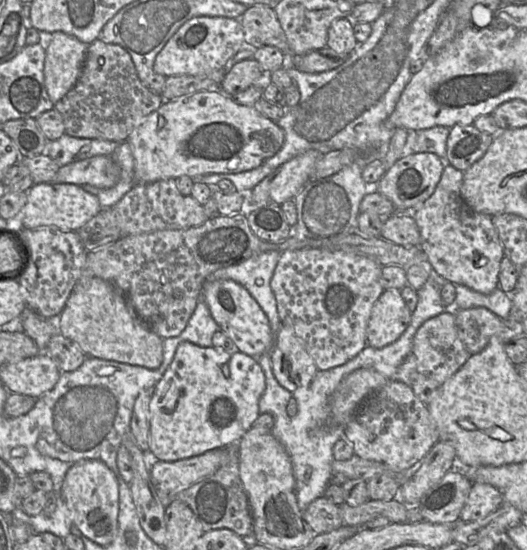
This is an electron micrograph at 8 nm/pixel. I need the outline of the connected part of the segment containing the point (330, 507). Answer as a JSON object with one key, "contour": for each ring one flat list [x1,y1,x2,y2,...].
{"contour":[[325,497,312,501,302,511,302,516,315,534,328,533,343,526,339,506]]}

